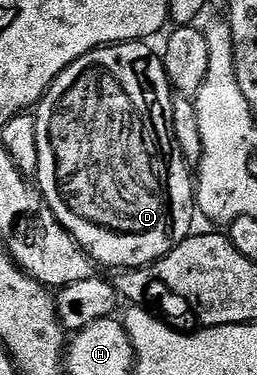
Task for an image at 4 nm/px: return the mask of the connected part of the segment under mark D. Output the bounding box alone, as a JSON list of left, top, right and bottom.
[36,42,196,271]

